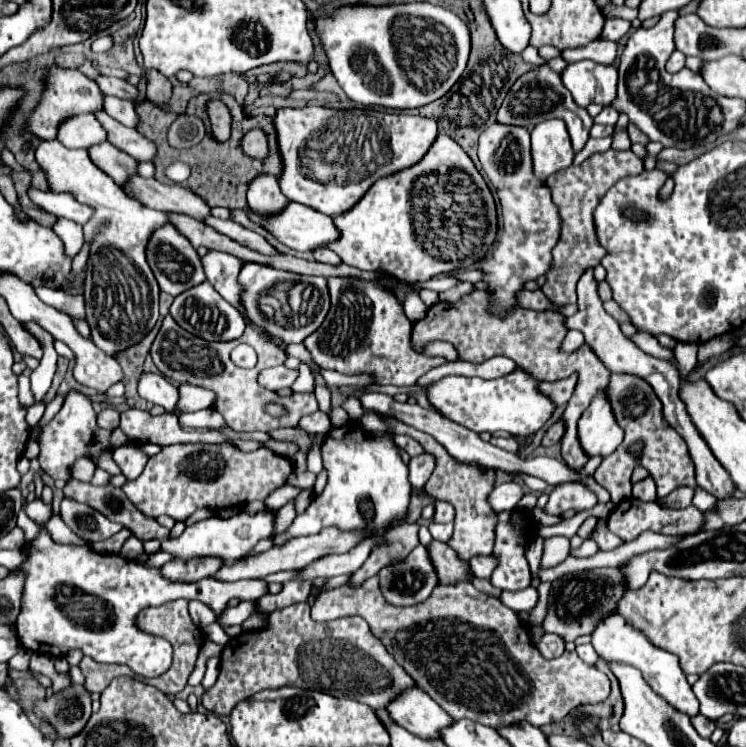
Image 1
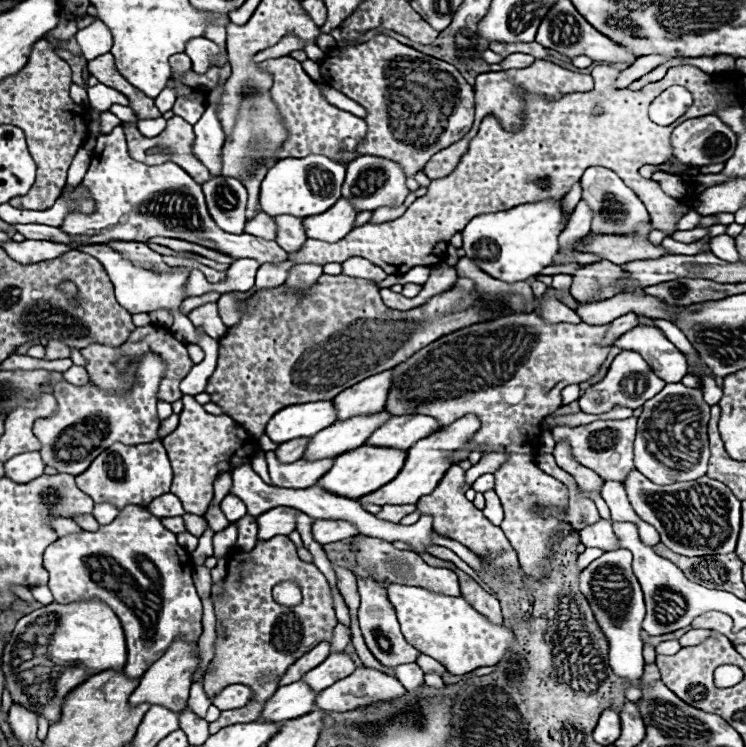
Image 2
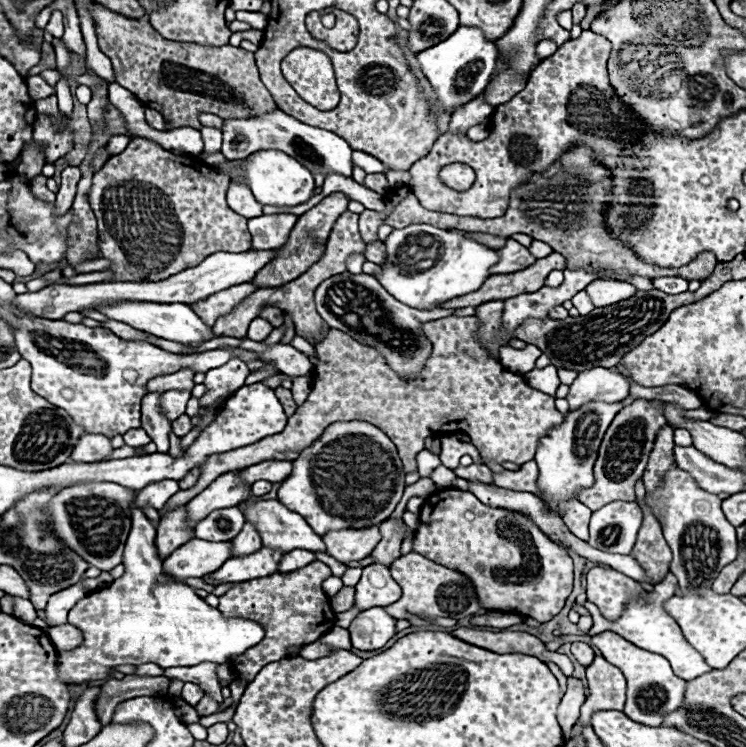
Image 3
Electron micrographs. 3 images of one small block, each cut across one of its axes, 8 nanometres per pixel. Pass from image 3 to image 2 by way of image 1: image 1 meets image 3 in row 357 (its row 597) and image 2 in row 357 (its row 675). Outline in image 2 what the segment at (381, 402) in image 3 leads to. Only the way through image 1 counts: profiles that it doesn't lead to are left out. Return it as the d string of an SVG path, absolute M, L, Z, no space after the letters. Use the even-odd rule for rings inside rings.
M532 312L532 314L514 314L514 316L508 316L508 318L492 320L492 322L472 324L472 326L466 326L466 328L456 330L456 332L452 332L452 334L446 334L446 336L438 338L436 342L432 342L430 346L418 350L418 354L410 356L406 362L402 362L402 364L398 364L398 366L394 368L394 382L392 382L392 386L390 386L388 400L386 400L386 410L390 410L390 414L430 414L432 418L438 420L438 428L436 428L434 432L444 430L446 426L450 426L450 422L456 422L458 418L462 418L462 416L466 416L466 414L478 416L478 420L480 420L480 430L470 438L470 444L466 444L462 450L456 450L456 452L450 454L448 460L450 460L452 464L458 464L458 462L462 462L462 460L468 460L470 452L474 452L478 446L484 448L482 456L486 456L486 454L490 454L490 452L496 452L496 450L500 450L502 454L506 454L504 464L494 472L494 478L496 478L494 490L496 490L496 494L498 494L498 498L502 500L502 506L504 506L504 520L502 520L500 528L504 530L504 534L506 534L506 538L512 542L512 546L518 550L520 566L522 566L522 570L524 570L526 574L530 574L530 578L542 580L542 578L550 576L552 558L554 558L554 546L556 546L556 542L554 542L552 538L554 538L554 536L566 538L566 536L570 536L570 532L572 532L572 524L570 524L570 522L566 522L566 520L540 520L540 516L534 512L534 506L542 506L542 508L568 508L568 490L566 490L566 486L564 486L560 480L556 480L556 478L548 476L546 472L542 472L542 470L538 468L538 464L536 464L536 454L540 452L540 434L542 434L540 422L542 422L548 414L556 412L556 410L562 406L562 396L560 396L560 392L562 392L564 386L568 386L568 384L580 384L580 382L592 378L592 376L598 372L598 368L600 368L600 364L604 362L604 358L606 358L606 354L608 354L608 348L610 348L610 346L606 346L606 348L600 348L600 346L598 346L600 340L604 338L604 332L606 332L606 326L592 326L592 324L586 324L586 322L580 322L580 324L566 324L566 322L562 322L562 324L546 324L546 322L540 320L534 312Z

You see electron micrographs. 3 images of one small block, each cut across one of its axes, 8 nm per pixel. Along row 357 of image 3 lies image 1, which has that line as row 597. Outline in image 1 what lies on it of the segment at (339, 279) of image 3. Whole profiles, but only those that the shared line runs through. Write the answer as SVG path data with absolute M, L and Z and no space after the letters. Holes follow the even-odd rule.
M418 544L404 560L378 572L380 592L394 606L416 606L438 586L438 574L428 550Z

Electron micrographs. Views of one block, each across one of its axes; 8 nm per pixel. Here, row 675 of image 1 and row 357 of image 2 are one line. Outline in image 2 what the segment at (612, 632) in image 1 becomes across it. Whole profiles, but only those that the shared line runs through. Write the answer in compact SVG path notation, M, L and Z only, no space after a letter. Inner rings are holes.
M636 326L622 334L614 346L620 350L638 350L664 382L680 382L688 372L684 354L658 328Z

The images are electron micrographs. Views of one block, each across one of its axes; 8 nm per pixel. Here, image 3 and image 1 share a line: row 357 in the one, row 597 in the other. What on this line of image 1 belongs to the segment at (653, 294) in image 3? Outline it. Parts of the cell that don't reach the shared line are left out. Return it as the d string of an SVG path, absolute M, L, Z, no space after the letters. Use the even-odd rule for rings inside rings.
M620 566L586 570L580 574L566 574L552 582L552 590L548 596L548 612L544 618L544 630L554 632L564 640L576 640L578 636L592 634L600 620L618 610L618 602L626 590L628 590L626 576L622 574Z

